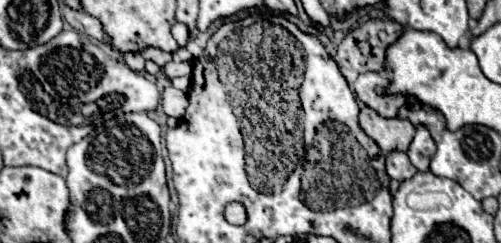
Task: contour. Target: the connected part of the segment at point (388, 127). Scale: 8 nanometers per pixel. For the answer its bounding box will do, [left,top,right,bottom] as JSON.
[360,106,416,152]

